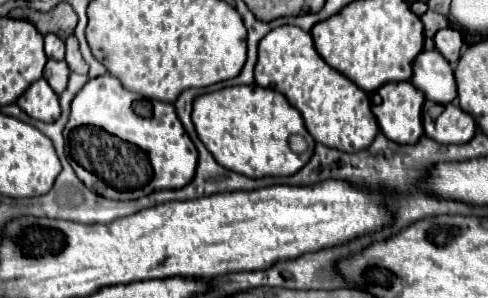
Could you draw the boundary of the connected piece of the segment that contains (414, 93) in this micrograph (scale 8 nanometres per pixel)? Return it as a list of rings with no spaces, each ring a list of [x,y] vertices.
[[[389,82],[369,94],[381,132],[397,144],[415,144],[423,136],[423,94],[411,82]]]

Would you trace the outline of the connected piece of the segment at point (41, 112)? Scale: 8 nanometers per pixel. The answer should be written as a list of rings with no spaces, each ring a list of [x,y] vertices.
[[[45,80],[33,82],[17,98],[17,106],[25,114],[29,114],[33,120],[41,120],[41,122],[55,122],[59,118],[59,114],[61,114],[57,94],[49,88],[49,84]]]

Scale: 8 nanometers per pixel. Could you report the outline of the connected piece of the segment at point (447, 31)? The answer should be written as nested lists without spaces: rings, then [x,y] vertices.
[[[443,28],[435,34],[435,48],[451,62],[455,64],[459,60],[459,50],[461,50],[461,34],[455,28]]]

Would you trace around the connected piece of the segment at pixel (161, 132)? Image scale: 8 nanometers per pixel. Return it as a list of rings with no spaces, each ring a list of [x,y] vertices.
[[[111,74],[89,80],[71,100],[69,122],[63,130],[65,156],[83,184],[99,196],[113,200],[137,200],[155,190],[175,190],[189,184],[197,166],[197,148],[183,130],[173,104],[129,92]]]

